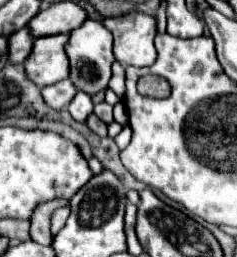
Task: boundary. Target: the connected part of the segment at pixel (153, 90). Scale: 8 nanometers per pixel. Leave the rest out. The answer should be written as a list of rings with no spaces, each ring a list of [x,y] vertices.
[[[139,82],[137,90],[143,96],[155,96],[155,98],[167,98],[169,96],[169,84],[167,82]]]

